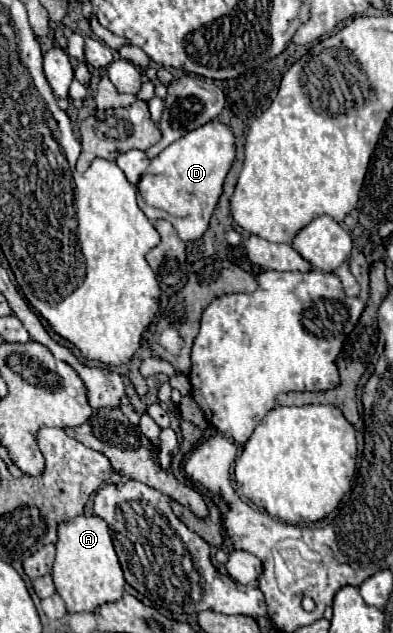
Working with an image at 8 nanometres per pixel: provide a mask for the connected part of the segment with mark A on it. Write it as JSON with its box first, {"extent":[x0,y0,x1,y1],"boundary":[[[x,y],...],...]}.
{"extent":[53,516,125,612],"boundary":[[[77,516],[59,526],[57,558],[53,564],[53,582],[63,598],[67,612],[93,612],[103,604],[117,602],[125,592],[125,578],[115,554],[109,528],[103,518]]]}

